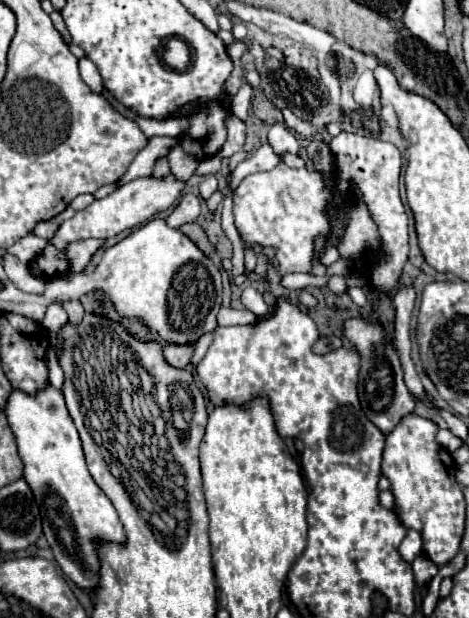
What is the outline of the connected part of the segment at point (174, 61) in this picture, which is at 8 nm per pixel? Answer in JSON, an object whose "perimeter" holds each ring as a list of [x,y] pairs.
{"perimeter":[[[169,38],[163,50],[163,60],[175,70],[185,70],[189,66],[189,46],[181,38]]]}

